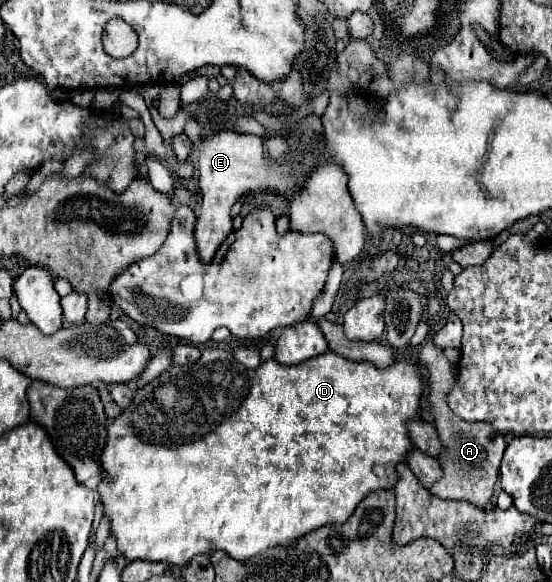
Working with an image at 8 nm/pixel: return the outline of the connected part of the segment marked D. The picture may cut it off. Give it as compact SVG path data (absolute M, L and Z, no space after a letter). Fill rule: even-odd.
M209 348L201 354L195 364L179 366L173 364L159 378L145 384L135 392L131 406L127 406L109 426L107 426L107 442L99 456L101 466L101 482L97 486L99 502L103 504L103 516L109 520L111 536L117 542L119 554L127 560L151 560L165 562L169 566L187 566L195 556L209 554L215 550L227 552L231 558L249 560L273 546L287 544L305 536L309 530L315 530L329 522L345 522L349 514L353 514L355 506L369 494L379 488L391 488L397 481L395 466L405 460L413 442L407 434L407 420L417 418L421 396L421 374L413 364L395 362L389 370L377 370L369 366L369 362L349 362L339 354L325 352L317 358L309 358L301 364L285 366L275 358L265 360L255 370L245 368L241 362L233 358L231 352L221 348ZM380 468L386 468L387 474L375 474Z

